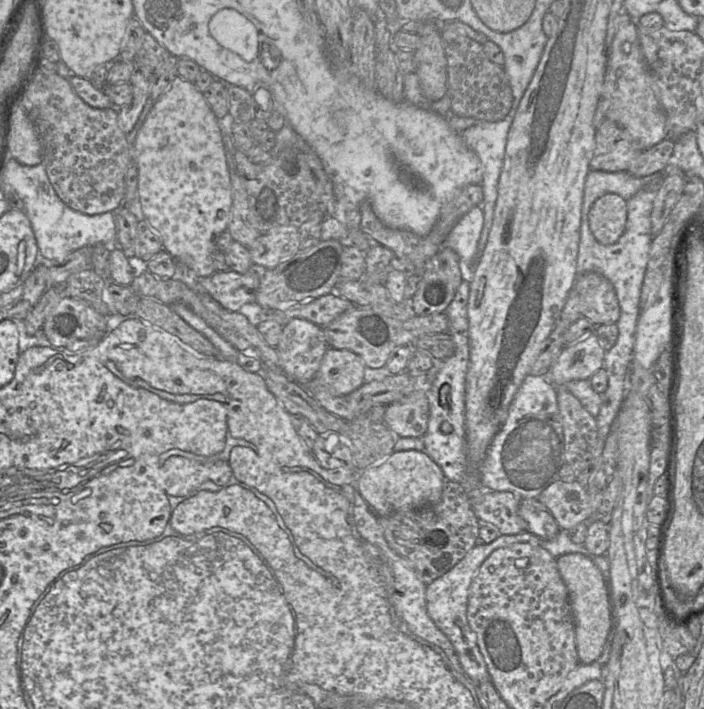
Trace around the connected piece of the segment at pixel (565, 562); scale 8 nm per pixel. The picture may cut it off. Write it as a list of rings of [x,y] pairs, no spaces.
[[[584,554],[562,555],[556,558],[556,564],[568,592],[578,662],[587,665],[600,657],[611,629],[612,617],[607,587],[598,567]]]

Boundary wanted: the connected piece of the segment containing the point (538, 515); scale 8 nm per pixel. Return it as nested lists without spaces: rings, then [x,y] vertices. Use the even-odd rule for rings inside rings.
[[[522,499],[519,514],[528,523],[531,533],[539,539],[553,539],[561,530],[549,509],[538,499]]]

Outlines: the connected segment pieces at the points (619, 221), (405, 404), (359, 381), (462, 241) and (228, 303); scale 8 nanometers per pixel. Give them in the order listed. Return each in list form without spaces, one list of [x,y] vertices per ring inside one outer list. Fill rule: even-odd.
[[[607,193],[592,204],[589,226],[595,239],[603,245],[616,243],[624,233],[627,201],[615,193]]]
[[[413,394],[386,405],[383,423],[403,438],[422,438],[426,433],[429,404],[426,394]]]
[[[328,348],[316,380],[339,396],[347,396],[369,380],[368,369],[360,356],[347,349]]]
[[[482,206],[472,208],[454,224],[444,241],[443,247],[449,247],[458,254],[465,281],[471,282],[472,279],[472,263],[476,259],[483,220]]]
[[[258,269],[244,274],[231,270],[216,271],[210,276],[195,279],[223,308],[238,312],[243,305],[255,303],[260,272]]]

